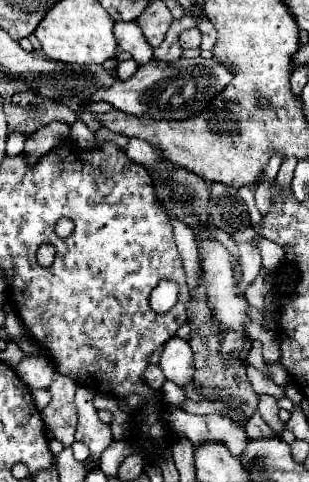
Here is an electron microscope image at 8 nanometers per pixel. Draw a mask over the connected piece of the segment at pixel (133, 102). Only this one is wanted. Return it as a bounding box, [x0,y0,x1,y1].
[75,59,231,149]

